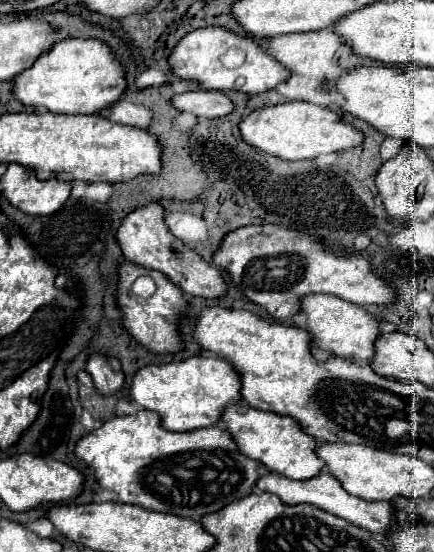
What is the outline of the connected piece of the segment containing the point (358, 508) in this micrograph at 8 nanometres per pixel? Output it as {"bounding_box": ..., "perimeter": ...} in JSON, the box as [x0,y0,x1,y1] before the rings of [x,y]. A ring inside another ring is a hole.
{"bounding_box":[256,470,394,534],"perimeter":[[[322,470],[322,474],[318,474],[314,478],[308,478],[308,480],[290,480],[290,478],[282,476],[282,474],[276,474],[276,472],[264,472],[258,478],[258,482],[256,482],[256,490],[260,490],[260,492],[272,492],[272,494],[276,494],[288,506],[296,506],[296,504],[316,506],[320,510],[326,510],[326,512],[330,512],[334,516],[340,516],[340,518],[348,520],[350,524],[362,526],[364,530],[370,530],[374,534],[386,534],[386,530],[394,522],[390,502],[366,502],[364,498],[352,496],[326,470]]]}

